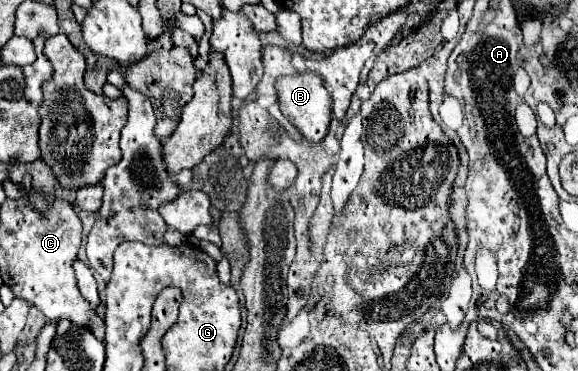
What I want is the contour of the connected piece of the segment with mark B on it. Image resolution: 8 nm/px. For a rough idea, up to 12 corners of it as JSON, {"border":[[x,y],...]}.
{"border":[[310,71],[278,77],[282,115],[312,145],[326,137],[332,99]]}

